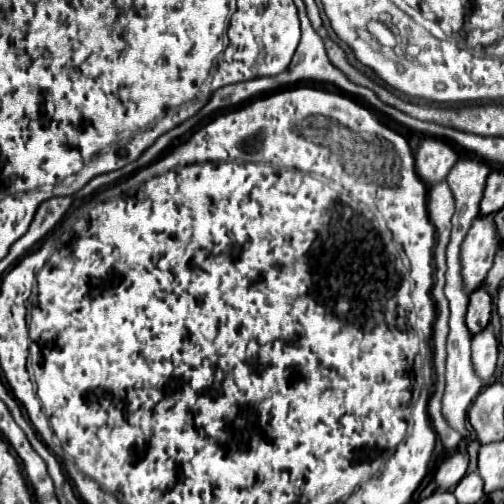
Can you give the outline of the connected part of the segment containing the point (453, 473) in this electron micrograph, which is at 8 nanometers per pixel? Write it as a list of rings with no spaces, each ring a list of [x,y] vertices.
[[[463,453],[449,455],[445,459],[445,463],[441,463],[433,475],[433,479],[435,479],[435,491],[433,493],[451,491],[467,473],[467,463],[469,463],[469,457]]]

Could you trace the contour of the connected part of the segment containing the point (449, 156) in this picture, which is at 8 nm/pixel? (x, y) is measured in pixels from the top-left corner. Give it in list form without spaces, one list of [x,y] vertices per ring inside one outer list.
[[[427,137],[415,153],[415,171],[423,183],[435,185],[447,179],[451,167],[457,163],[453,147],[441,139]]]

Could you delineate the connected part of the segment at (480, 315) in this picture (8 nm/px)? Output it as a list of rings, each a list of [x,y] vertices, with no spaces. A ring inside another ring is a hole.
[[[479,287],[469,295],[469,307],[465,317],[465,323],[471,335],[477,335],[489,325],[489,313],[491,313],[491,297],[483,287]]]

